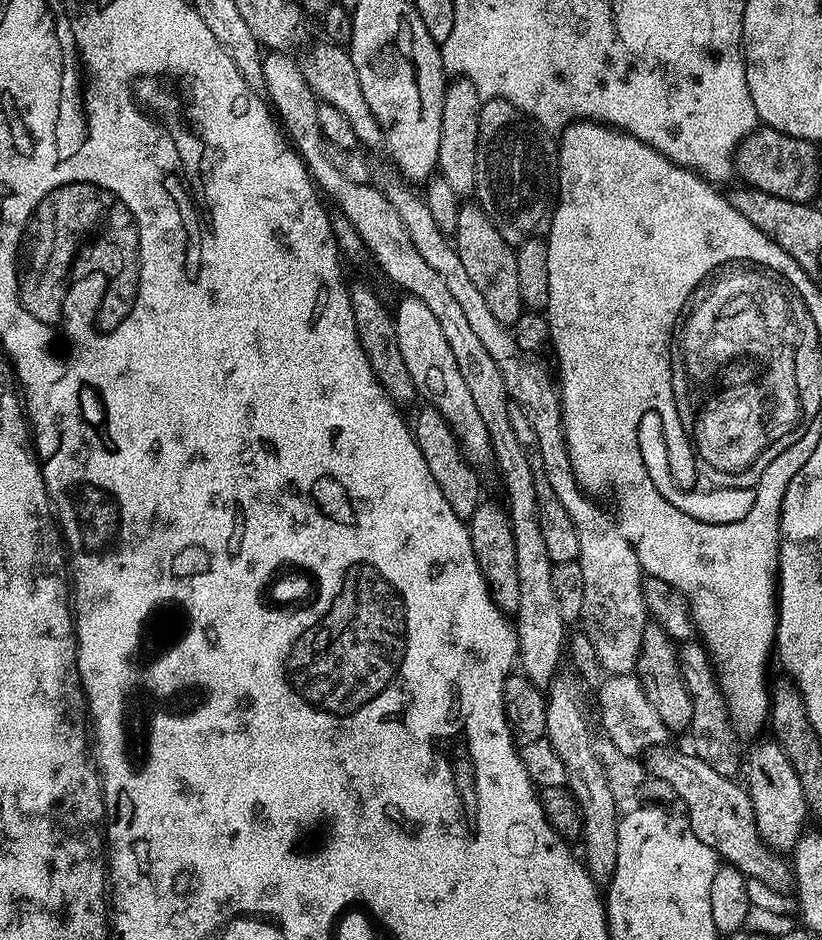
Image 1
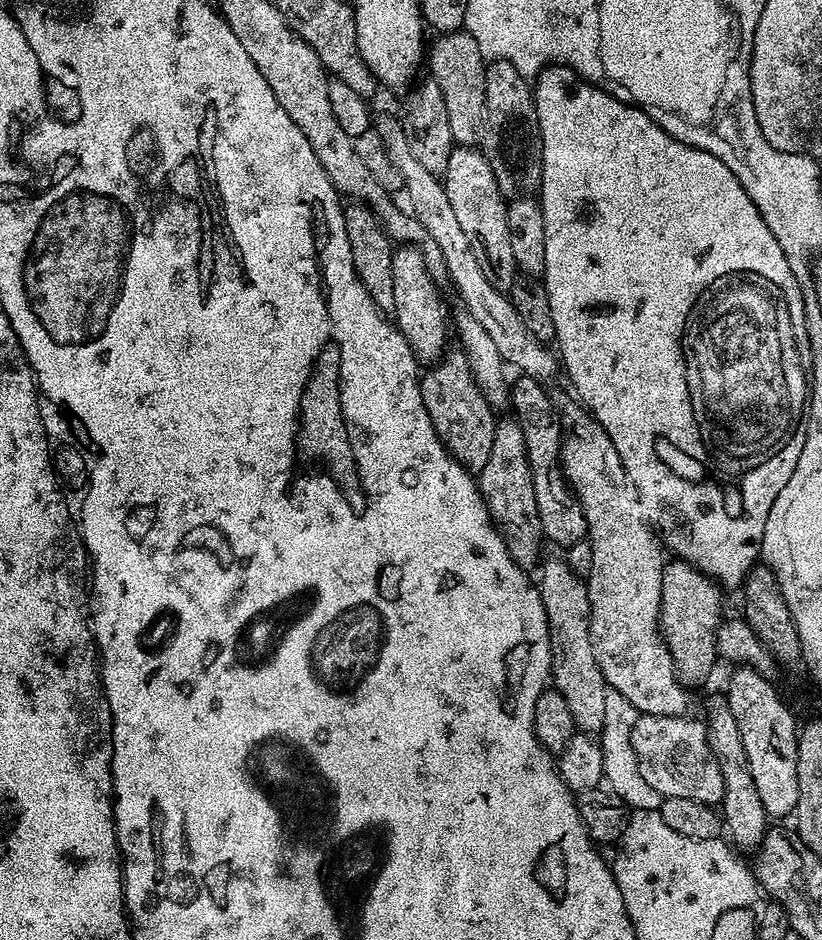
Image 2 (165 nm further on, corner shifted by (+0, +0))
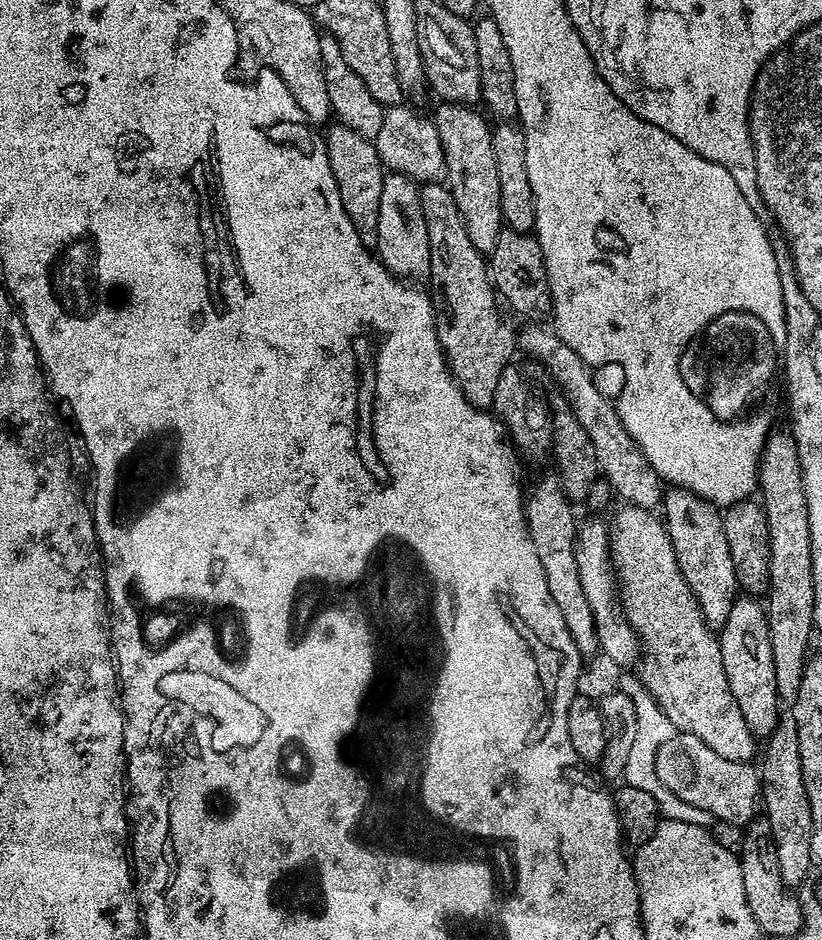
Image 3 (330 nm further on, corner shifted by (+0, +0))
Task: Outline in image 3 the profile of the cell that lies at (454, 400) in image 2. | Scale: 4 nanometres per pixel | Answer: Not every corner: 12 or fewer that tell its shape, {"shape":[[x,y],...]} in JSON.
{"shape":[[447,183],[420,188],[440,335],[491,409],[518,336]]}

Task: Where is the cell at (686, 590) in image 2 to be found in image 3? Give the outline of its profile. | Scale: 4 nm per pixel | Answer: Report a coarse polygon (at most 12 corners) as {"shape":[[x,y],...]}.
{"shape":[[662,496],[679,569],[709,627],[723,628],[739,584],[715,505]]}

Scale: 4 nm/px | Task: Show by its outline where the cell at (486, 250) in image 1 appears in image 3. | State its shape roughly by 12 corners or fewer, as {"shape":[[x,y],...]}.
{"shape":[[437,103],[446,183],[480,252],[502,230],[483,111]]}

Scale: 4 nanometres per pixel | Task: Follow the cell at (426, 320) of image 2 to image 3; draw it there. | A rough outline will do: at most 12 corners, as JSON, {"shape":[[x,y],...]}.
{"shape":[[388,172],[375,255],[393,276],[424,282],[430,234],[417,181]]}

